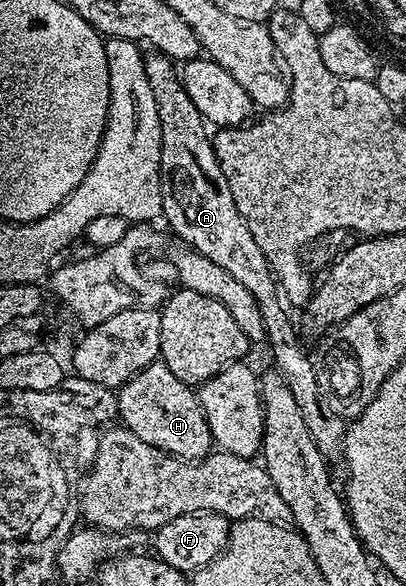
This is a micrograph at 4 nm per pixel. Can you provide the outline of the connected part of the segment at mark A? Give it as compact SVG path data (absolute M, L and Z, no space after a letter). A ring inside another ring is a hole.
M149 49L144 52L143 73L147 73L147 85L151 85L161 126L161 213L164 222L169 222L170 229L185 242L182 244L186 248L215 261L219 269L227 269L227 273L231 273L231 277L240 281L251 297L255 297L259 313L263 313L265 339L273 350L276 370L281 372L299 404L299 414L307 425L307 433L311 433L315 441L315 449L319 449L321 456L330 464L340 464L345 457L346 420L335 413L335 409L325 406L321 383L313 370L313 360L301 348L297 331L285 312L286 304L279 294L275 272L270 269L263 249L259 249L253 228L243 221L235 205L235 197L231 197L231 185L227 185L227 177L223 177L210 128L188 97L178 72L174 60L168 59L160 51Z

